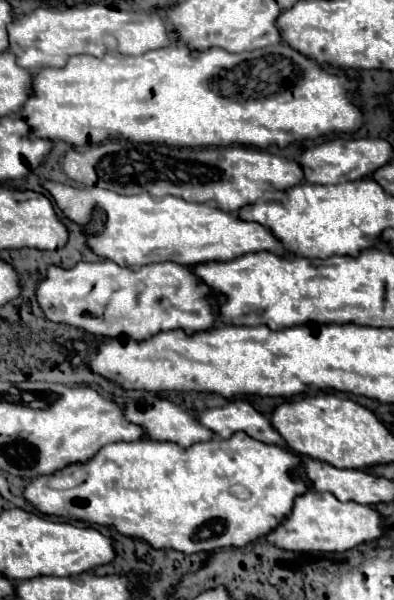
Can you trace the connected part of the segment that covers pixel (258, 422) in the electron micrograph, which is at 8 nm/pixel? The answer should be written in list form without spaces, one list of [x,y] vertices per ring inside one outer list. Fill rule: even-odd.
[[[234,401],[224,407],[206,409],[204,413],[198,415],[198,423],[222,439],[228,439],[234,433],[242,431],[248,437],[262,443],[270,443],[270,445],[284,443],[280,433],[270,425],[270,421],[246,401]]]

